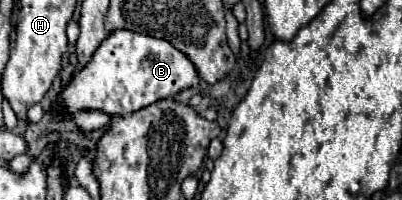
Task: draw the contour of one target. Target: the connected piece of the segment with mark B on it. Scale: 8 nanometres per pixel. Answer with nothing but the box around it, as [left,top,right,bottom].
[51,30,199,116]

